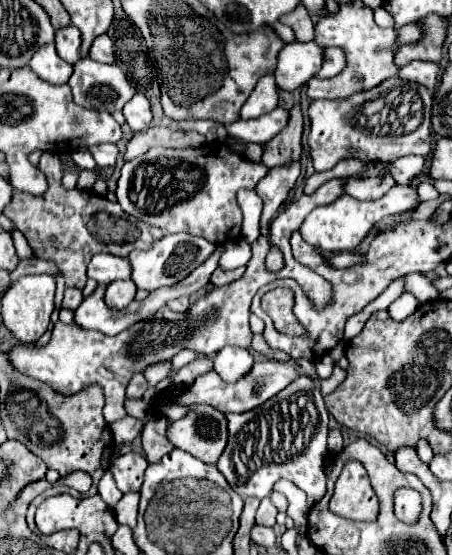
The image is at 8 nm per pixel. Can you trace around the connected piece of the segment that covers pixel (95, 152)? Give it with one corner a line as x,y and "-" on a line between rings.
95,145
89,149
93,159
97,161
97,167
113,167
115,165
115,157
119,153
117,145

